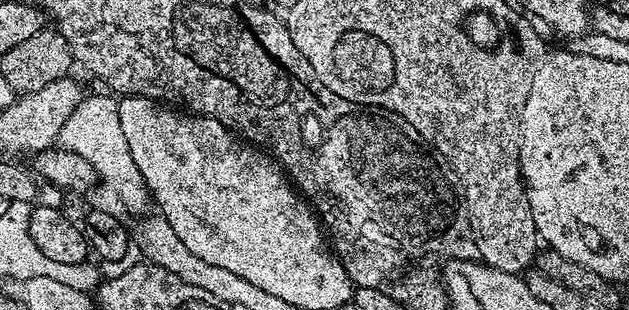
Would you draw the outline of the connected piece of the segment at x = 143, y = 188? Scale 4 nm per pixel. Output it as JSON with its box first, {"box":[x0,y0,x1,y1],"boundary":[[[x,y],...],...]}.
{"box":[58,94,150,212],"boundary":[[[111,94],[92,95],[81,98],[79,105],[74,109],[74,113],[70,113],[70,117],[66,117],[66,121],[60,130],[58,140],[59,146],[66,151],[78,153],[78,157],[86,157],[86,161],[90,161],[90,165],[97,169],[112,171],[112,183],[116,186],[118,194],[124,198],[124,203],[132,211],[143,212],[144,206],[149,206],[150,196],[148,194],[148,186],[142,177],[142,173],[138,173],[138,165],[134,165],[134,157],[130,157],[130,145],[126,145],[126,136],[122,133],[122,123],[118,121],[118,102]]]}

